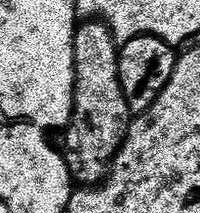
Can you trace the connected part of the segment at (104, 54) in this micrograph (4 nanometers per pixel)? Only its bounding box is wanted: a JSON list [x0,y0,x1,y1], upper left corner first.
[63,22,130,186]

